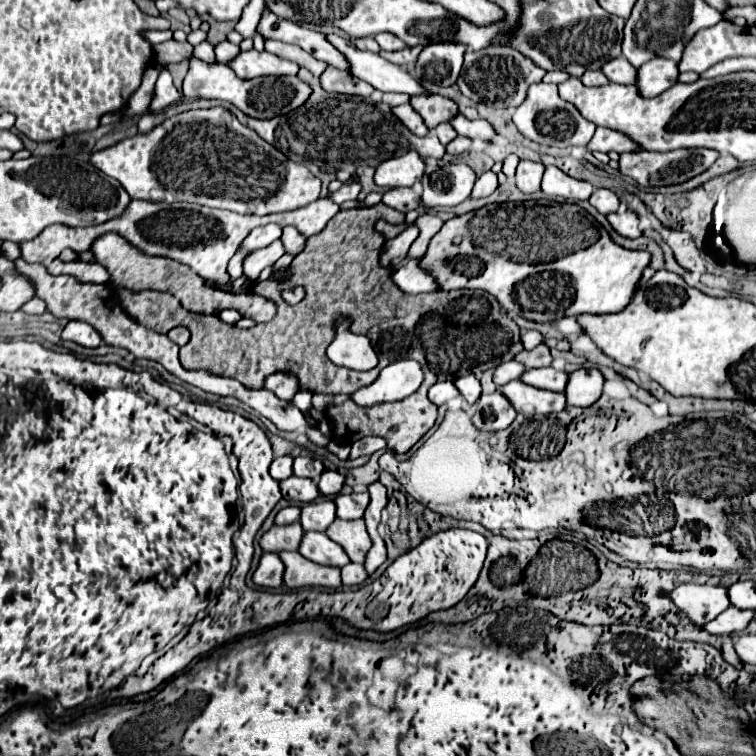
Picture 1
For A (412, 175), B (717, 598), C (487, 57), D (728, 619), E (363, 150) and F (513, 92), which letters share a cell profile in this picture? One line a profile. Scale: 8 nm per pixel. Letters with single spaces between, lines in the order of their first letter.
A
B
C F
D
E

